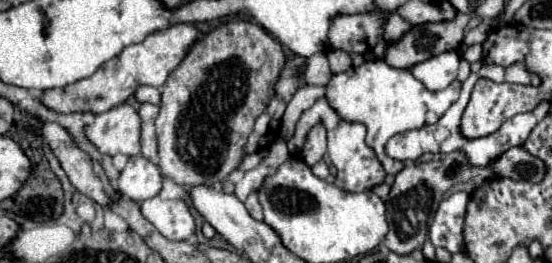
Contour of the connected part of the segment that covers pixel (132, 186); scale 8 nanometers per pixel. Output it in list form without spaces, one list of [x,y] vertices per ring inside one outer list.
[[[132,156],[118,178],[120,194],[138,204],[148,198],[154,198],[160,192],[160,188],[160,168],[144,156]]]

